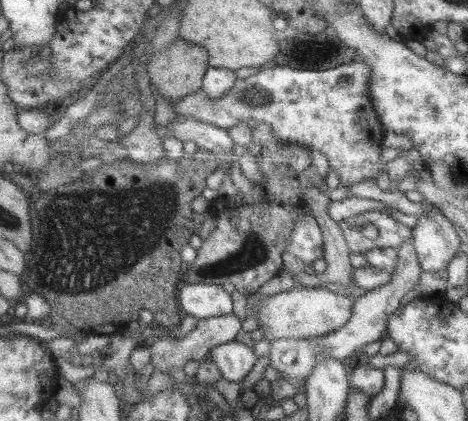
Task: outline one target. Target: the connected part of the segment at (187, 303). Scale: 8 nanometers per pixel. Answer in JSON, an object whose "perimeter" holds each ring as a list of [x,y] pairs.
{"perimeter":[[[183,284],[177,297],[181,315],[191,315],[195,319],[205,319],[213,316],[232,315],[232,298],[221,285]]]}

